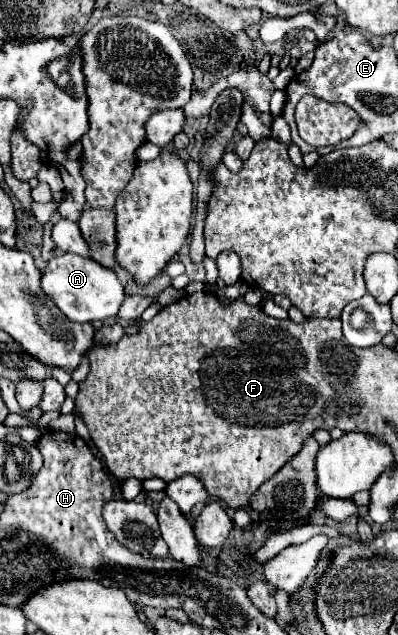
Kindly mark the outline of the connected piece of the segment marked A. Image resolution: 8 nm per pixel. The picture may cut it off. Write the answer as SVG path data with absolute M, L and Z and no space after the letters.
M61 254L47 262L41 278L43 292L57 304L57 308L71 322L93 322L105 320L109 316L117 316L119 306L125 298L123 286L117 274L91 258L81 258L77 254Z

